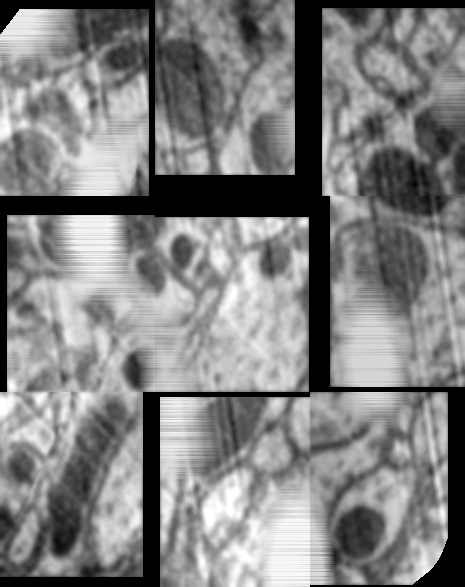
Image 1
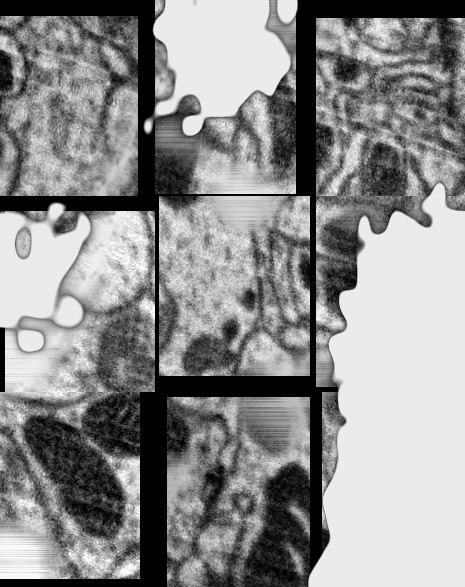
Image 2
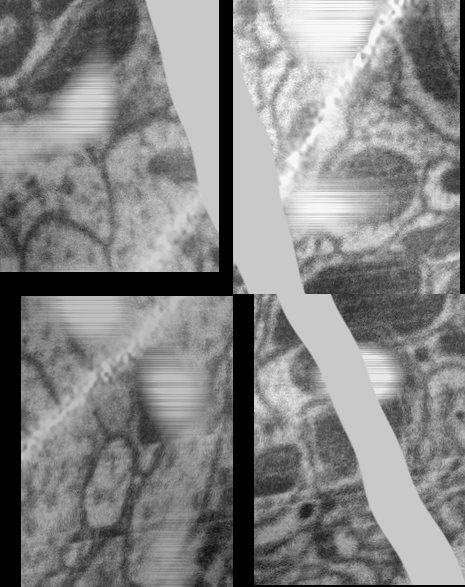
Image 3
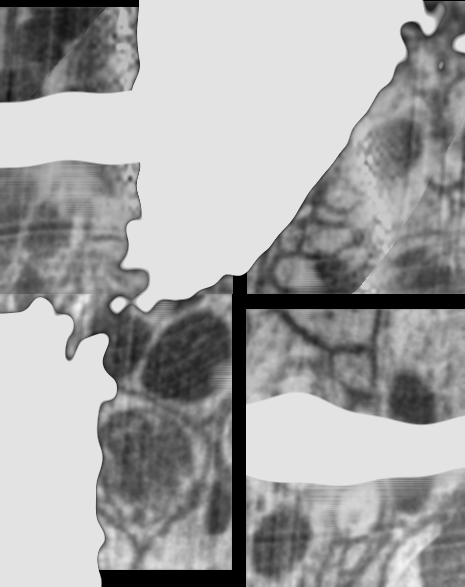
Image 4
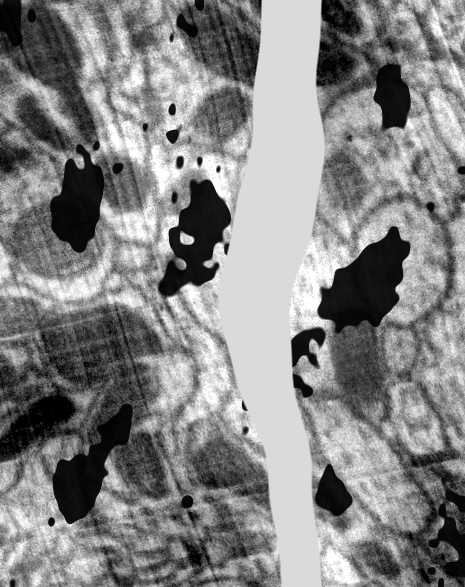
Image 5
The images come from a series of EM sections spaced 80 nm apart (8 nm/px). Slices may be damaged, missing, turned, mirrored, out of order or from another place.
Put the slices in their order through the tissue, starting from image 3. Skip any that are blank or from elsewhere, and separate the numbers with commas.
3, 5, 2, 1, 4

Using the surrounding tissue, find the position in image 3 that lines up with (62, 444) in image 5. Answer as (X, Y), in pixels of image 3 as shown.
(450, 383)

